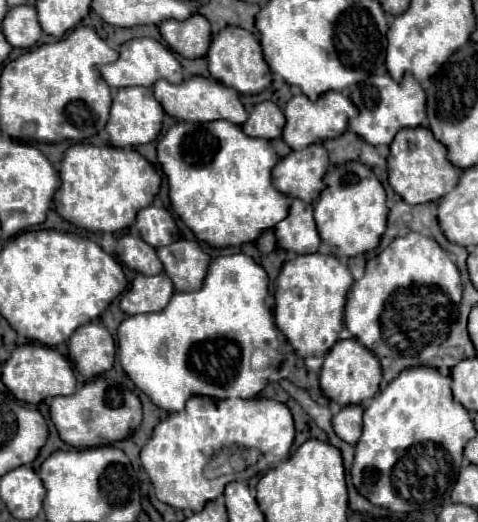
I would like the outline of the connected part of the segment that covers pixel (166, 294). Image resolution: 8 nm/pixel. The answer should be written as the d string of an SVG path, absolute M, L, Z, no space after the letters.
M138 274L132 280L132 286L120 298L120 310L126 314L144 314L158 312L166 302L170 302L170 294L174 294L174 286L166 274L144 276Z

